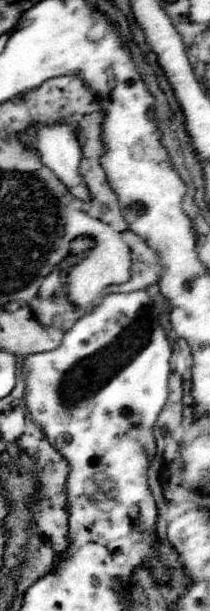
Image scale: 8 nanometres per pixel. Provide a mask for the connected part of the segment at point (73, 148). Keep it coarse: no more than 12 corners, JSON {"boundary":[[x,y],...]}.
{"boundary":[[37,126],[19,134],[75,196],[87,198],[79,174],[77,128]]}

